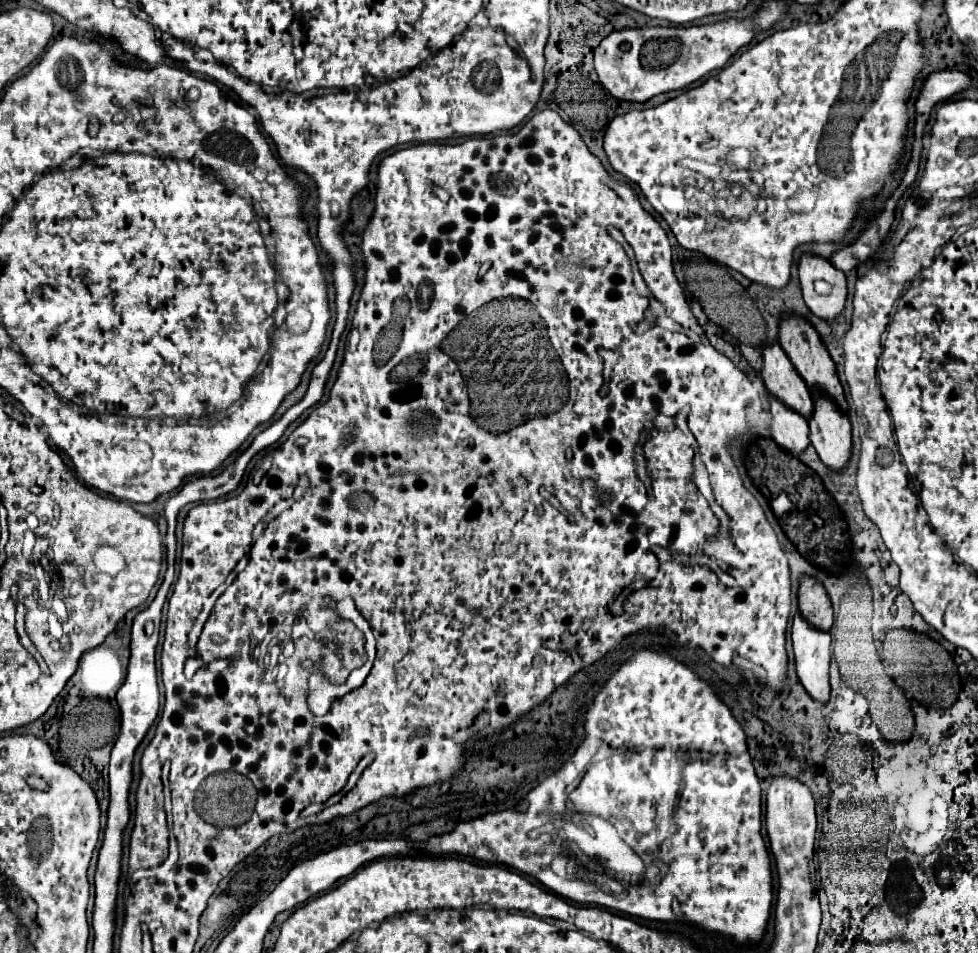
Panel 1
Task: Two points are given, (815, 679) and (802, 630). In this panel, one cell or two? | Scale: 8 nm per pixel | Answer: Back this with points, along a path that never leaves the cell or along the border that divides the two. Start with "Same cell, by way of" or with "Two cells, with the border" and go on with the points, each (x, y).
Same cell, by way of (807, 654)

